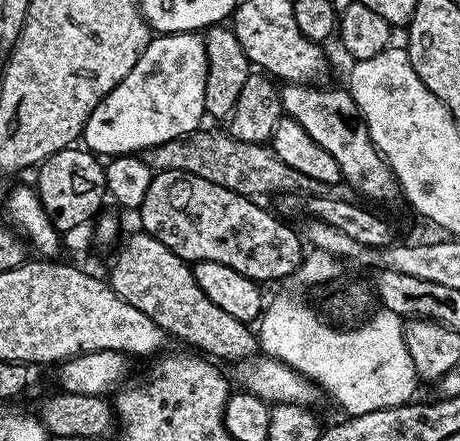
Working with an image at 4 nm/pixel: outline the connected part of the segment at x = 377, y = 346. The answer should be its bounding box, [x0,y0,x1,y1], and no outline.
[256,293,416,417]

